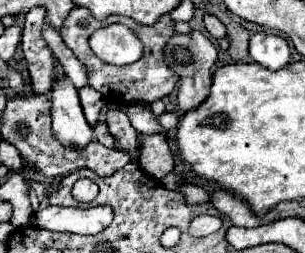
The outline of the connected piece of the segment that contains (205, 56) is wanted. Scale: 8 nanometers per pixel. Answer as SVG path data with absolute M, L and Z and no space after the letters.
M193 30L189 34L171 36L163 50L165 50L163 58L165 58L167 66L171 66L171 70L175 70L175 74L181 76L179 92L177 92L179 110L187 112L187 110L197 108L209 96L211 76L213 76L213 68L215 68L215 60L217 60L217 48L199 30Z

